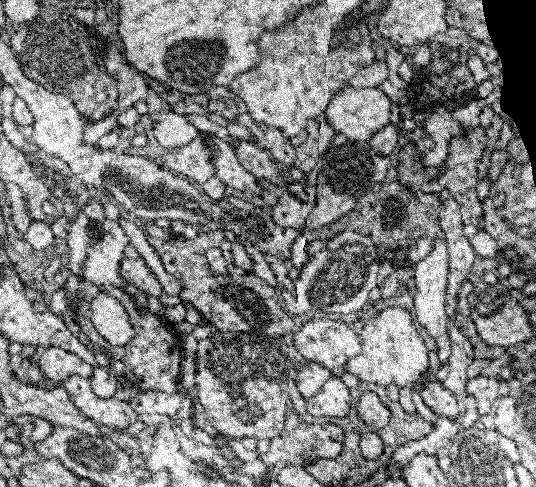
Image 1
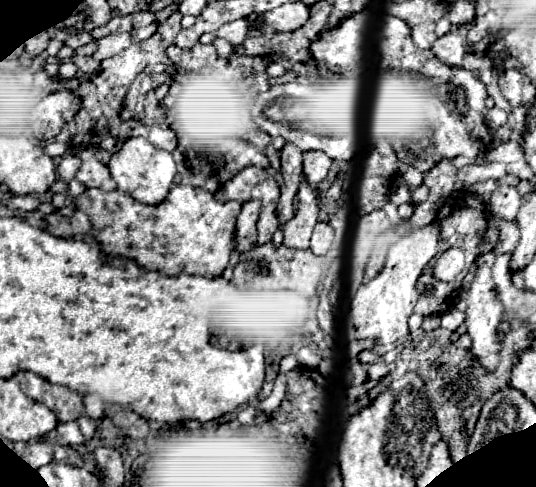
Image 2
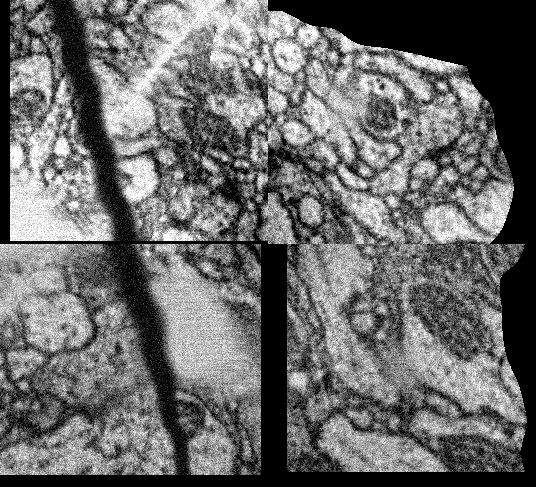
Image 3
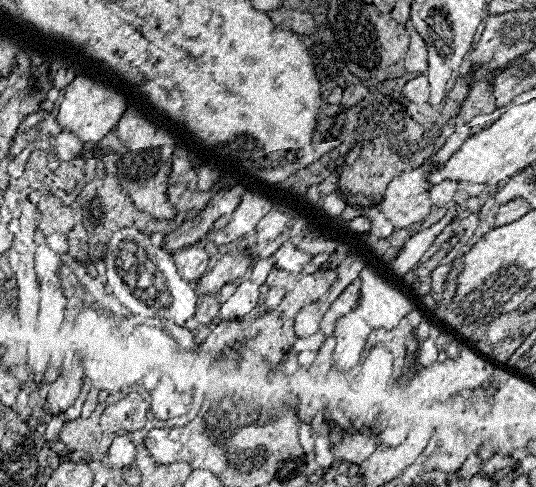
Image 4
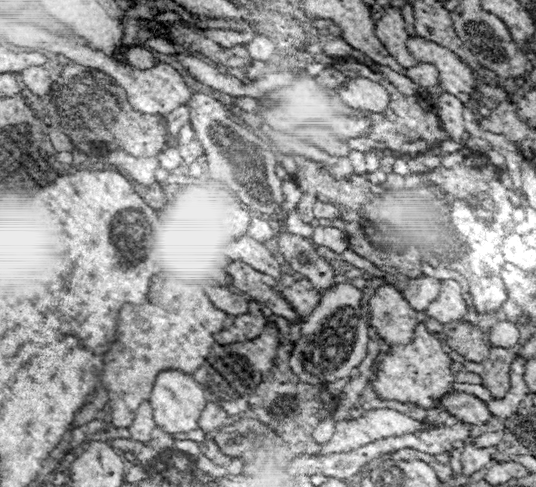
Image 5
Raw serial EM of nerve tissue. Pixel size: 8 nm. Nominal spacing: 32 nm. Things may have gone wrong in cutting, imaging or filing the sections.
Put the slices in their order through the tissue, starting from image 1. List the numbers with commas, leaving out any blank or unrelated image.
1, 5, 4, 2, 3

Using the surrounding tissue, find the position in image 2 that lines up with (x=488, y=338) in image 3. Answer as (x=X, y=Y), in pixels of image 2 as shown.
(x=423, y=465)

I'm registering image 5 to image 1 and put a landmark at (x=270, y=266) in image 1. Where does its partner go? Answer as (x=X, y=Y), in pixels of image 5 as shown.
(x=346, y=263)

